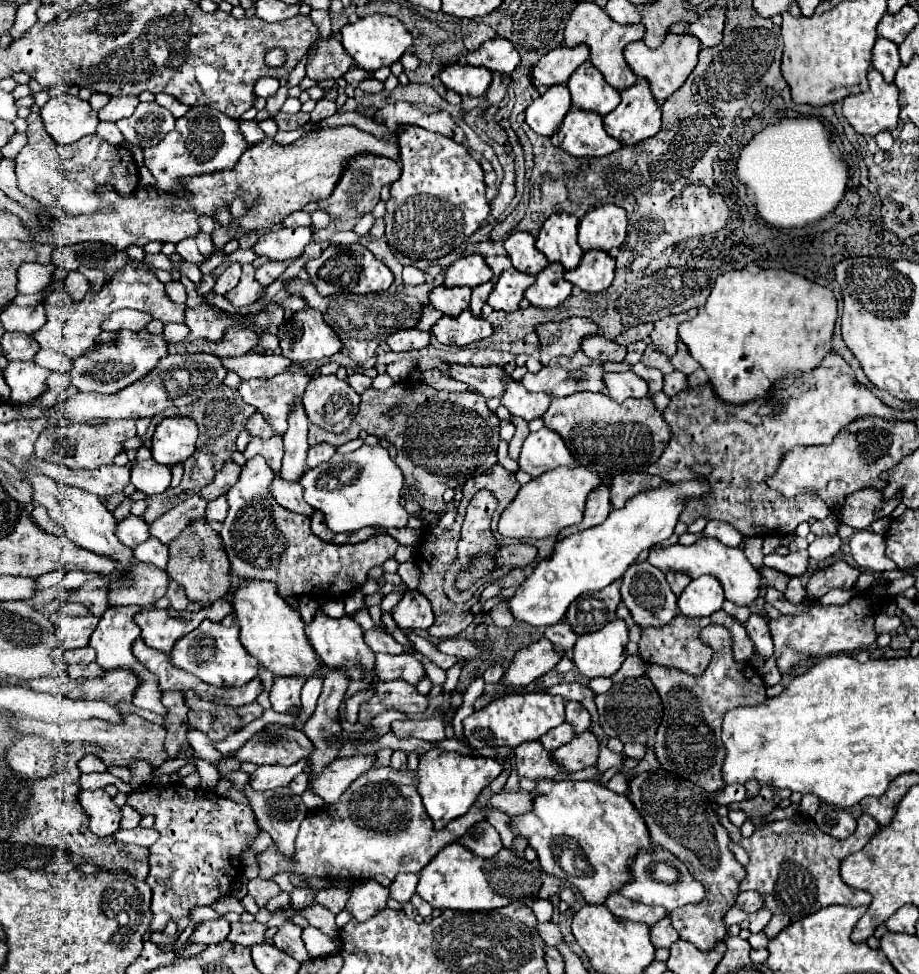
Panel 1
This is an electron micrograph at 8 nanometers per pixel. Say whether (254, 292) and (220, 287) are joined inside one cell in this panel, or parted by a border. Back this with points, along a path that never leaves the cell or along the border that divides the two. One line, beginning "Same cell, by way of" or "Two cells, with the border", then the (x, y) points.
Two cells, with the border (226, 295), (227, 292), (230, 292), (240, 282), (243, 265)

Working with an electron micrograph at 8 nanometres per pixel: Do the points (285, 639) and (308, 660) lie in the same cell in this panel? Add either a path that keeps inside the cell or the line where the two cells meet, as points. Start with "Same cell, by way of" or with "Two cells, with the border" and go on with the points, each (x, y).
Same cell, by way of (297, 651)

